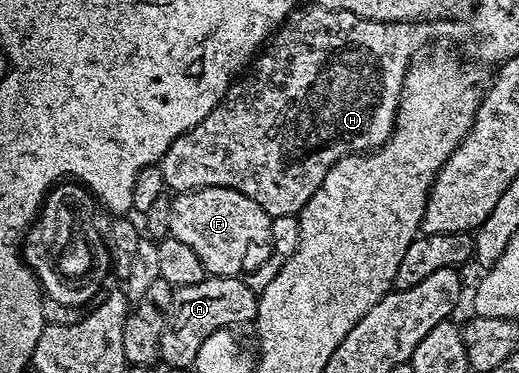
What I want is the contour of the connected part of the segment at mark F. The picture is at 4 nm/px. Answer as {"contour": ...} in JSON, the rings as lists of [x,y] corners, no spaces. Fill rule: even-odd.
{"contour":[[[209,186],[181,192],[172,195],[171,208],[170,236],[177,238],[177,242],[185,242],[201,258],[208,276],[239,276],[244,271],[247,251],[262,240],[264,243],[271,234],[271,215],[261,210],[253,198],[245,198],[241,190]]]}

